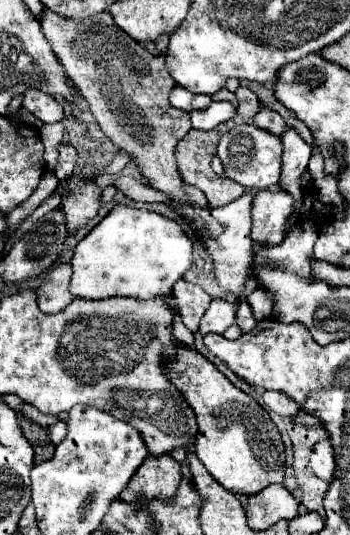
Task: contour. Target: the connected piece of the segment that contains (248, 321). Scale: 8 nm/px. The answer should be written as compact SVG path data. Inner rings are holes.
M242 300L238 304L238 308L236 308L236 324L238 324L238 328L240 328L242 334L250 332L254 328L254 324L256 324L256 320L252 316L252 310L250 310L250 306L248 306L246 300Z

